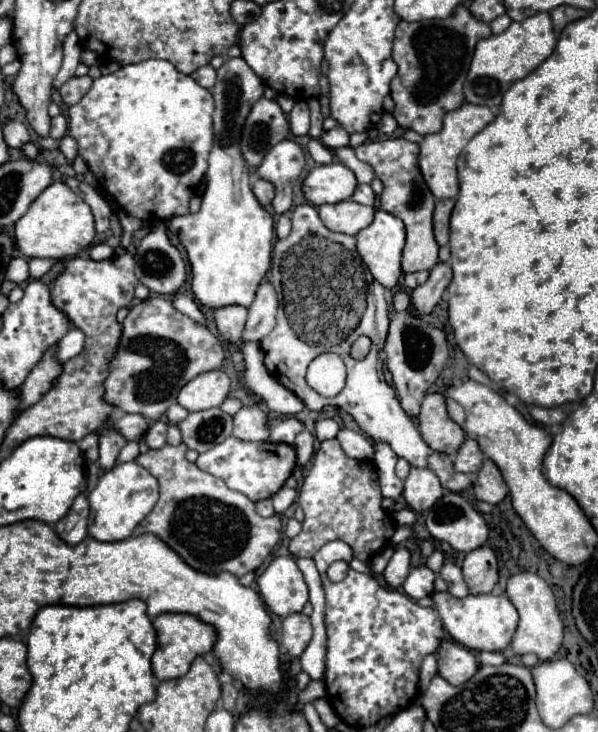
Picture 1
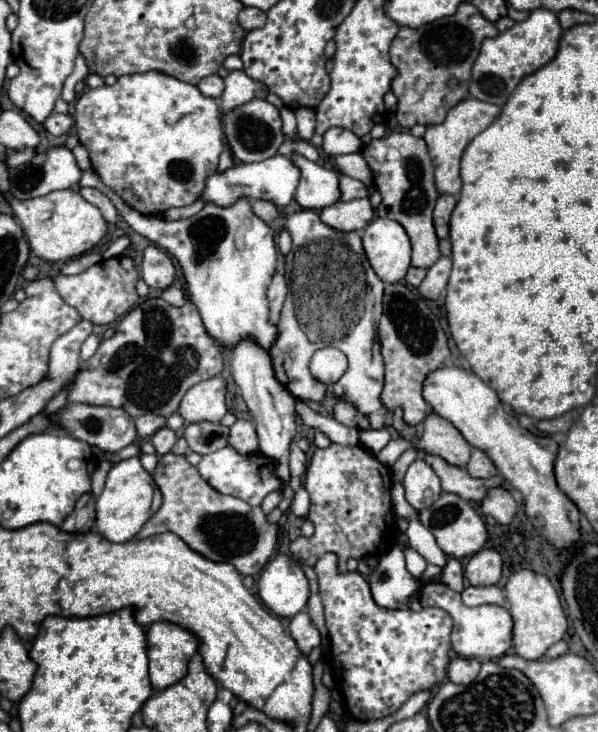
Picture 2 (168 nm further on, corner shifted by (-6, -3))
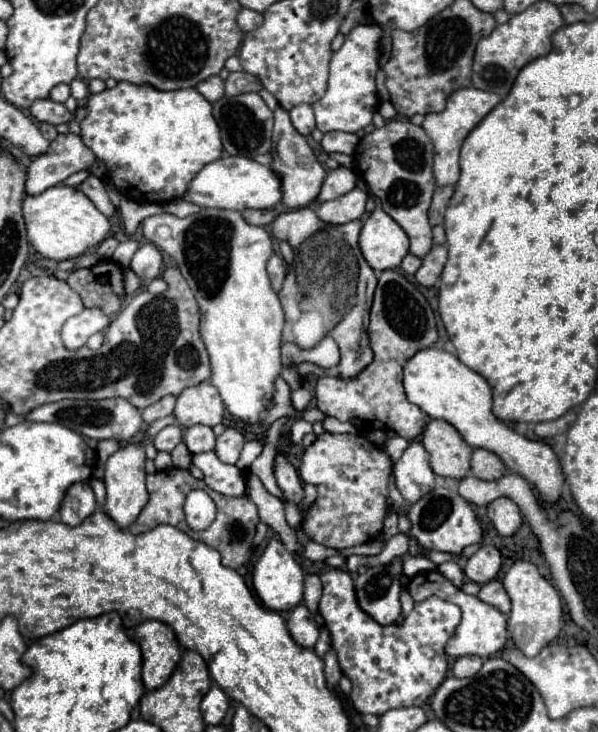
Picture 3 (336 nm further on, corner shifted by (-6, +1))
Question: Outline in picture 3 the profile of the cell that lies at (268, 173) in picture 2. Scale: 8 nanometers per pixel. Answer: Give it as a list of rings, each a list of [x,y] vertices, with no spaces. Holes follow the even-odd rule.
[[[222,157],[208,163],[196,179],[188,185],[188,191],[182,195],[184,201],[196,203],[198,207],[218,207],[218,209],[272,209],[282,199],[280,177],[266,165],[258,165],[248,157]]]

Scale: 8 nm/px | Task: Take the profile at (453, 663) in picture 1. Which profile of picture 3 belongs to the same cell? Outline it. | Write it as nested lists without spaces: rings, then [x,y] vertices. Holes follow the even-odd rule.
[[[458,657],[452,671],[458,679],[464,679],[464,677],[472,677],[480,671],[482,667],[482,659],[480,657]]]

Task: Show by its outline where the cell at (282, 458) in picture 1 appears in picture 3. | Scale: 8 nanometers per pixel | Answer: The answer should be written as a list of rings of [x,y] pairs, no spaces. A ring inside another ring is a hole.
[[[212,451],[192,457],[192,463],[204,473],[204,483],[222,493],[240,497],[246,493],[246,475],[236,469],[236,465],[222,463]]]

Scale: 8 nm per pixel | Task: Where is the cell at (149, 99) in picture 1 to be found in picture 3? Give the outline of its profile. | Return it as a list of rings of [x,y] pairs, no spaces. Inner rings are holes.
[[[122,81],[114,89],[90,95],[86,107],[88,115],[80,123],[82,139],[108,165],[108,179],[126,197],[158,203],[178,199],[196,173],[222,155],[212,105],[196,89],[158,91]]]

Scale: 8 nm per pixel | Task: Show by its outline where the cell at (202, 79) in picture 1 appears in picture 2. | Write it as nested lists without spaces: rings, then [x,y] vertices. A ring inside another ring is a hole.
[[[208,75],[204,77],[200,83],[198,83],[198,89],[206,95],[206,97],[212,97],[212,99],[218,99],[224,91],[224,81],[222,77],[218,75]]]

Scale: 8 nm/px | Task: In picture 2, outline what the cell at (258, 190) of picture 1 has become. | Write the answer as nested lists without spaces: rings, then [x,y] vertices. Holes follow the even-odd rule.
[[[262,199],[252,201],[252,209],[254,209],[254,213],[256,213],[260,219],[264,219],[266,223],[270,223],[270,221],[278,215],[276,205],[274,205],[274,203],[268,203],[268,201],[262,201]]]

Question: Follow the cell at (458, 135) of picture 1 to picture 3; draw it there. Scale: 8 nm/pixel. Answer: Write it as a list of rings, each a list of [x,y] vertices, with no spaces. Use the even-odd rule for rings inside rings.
[[[476,87],[458,89],[448,97],[446,109],[442,113],[428,113],[422,127],[434,143],[434,177],[438,185],[456,185],[460,177],[458,155],[466,135],[500,103],[500,95],[492,91],[480,91]]]

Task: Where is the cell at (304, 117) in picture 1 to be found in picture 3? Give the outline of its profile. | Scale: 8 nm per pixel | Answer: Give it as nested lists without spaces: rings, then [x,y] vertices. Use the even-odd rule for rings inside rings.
[[[302,103],[302,105],[296,105],[292,111],[290,111],[290,119],[292,119],[292,125],[296,127],[296,131],[304,137],[308,137],[312,133],[312,129],[316,127],[314,123],[314,111],[310,105]]]

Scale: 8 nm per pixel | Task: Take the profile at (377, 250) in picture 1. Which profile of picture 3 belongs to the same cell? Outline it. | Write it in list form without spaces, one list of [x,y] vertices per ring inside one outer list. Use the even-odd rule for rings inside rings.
[[[378,207],[368,215],[360,231],[360,251],[376,273],[396,269],[408,253],[408,235]]]

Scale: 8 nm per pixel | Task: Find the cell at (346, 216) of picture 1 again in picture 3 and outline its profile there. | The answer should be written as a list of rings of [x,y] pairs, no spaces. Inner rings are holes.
[[[354,187],[350,193],[344,193],[338,199],[320,203],[316,213],[324,223],[332,223],[332,225],[348,223],[348,221],[364,217],[366,199],[368,199],[368,193],[360,187]]]

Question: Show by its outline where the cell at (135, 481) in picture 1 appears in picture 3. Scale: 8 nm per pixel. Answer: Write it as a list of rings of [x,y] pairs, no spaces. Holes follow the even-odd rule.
[[[168,415],[164,419],[158,419],[154,423],[150,423],[142,435],[142,439],[138,443],[126,443],[122,445],[116,453],[112,453],[106,461],[106,471],[104,471],[104,483],[106,483],[106,505],[102,507],[102,511],[106,515],[110,515],[122,529],[126,529],[136,517],[138,513],[144,509],[144,505],[148,503],[148,491],[146,491],[146,471],[144,471],[144,463],[146,463],[146,455],[144,449],[148,443],[152,443],[152,439],[156,437],[156,433],[168,425],[176,423],[174,415]]]

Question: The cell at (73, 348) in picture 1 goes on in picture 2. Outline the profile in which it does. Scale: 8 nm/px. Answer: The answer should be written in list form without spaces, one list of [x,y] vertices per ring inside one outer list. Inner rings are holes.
[[[90,335],[90,337],[84,341],[82,349],[80,349],[80,359],[82,359],[82,361],[88,361],[88,359],[90,359],[90,357],[96,353],[98,345],[100,345],[98,337],[96,337],[96,335]]]

